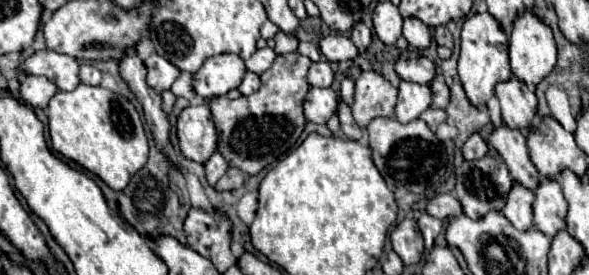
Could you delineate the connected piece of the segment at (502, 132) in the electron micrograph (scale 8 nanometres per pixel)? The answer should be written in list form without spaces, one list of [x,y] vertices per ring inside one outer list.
[[[500,125],[492,131],[490,145],[502,155],[514,181],[518,181],[530,191],[538,189],[538,169],[530,161],[526,137],[520,131],[512,131],[506,125]]]

